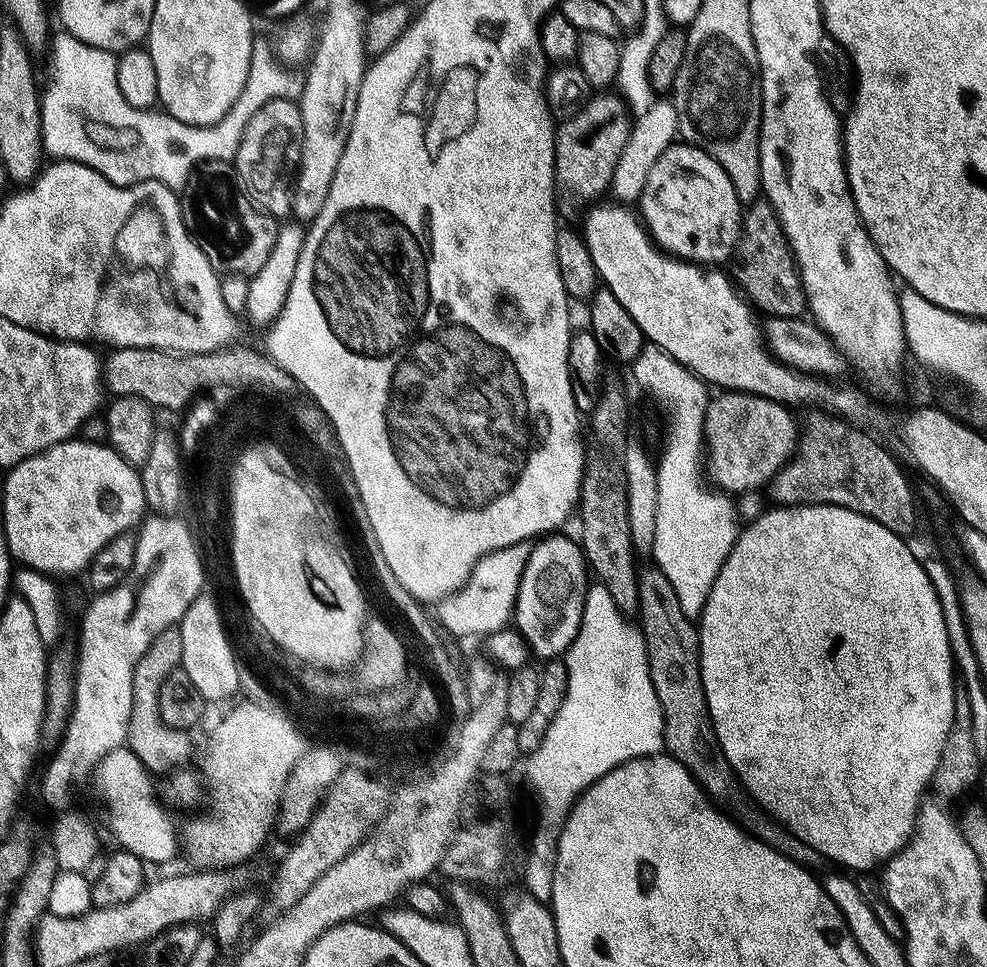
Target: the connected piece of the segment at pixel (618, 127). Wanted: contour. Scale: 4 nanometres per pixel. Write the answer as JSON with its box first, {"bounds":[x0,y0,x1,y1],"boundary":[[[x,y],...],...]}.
{"bounds":[556,90,631,222],"boundary":[[[612,90],[593,95],[574,118],[563,121],[556,128],[556,211],[563,219],[564,216],[568,219],[565,221],[572,222],[576,215],[579,217],[585,209],[595,205],[603,192],[611,189],[614,166],[618,166],[622,146],[626,146],[631,129],[630,111],[623,97]]]}

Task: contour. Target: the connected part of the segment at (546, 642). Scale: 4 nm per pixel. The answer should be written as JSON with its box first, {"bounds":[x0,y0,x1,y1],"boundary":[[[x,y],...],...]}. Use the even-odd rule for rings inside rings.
{"bounds":[513,534,590,659],"boundary":[[[548,534],[532,547],[523,568],[513,609],[515,629],[526,639],[533,657],[557,659],[565,655],[581,626],[590,574],[581,545],[564,534]]]}

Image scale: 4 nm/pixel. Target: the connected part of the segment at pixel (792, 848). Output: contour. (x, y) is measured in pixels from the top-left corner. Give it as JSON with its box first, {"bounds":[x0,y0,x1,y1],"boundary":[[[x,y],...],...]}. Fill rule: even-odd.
{"bounds":[637,567,822,866],"boundary":[[[641,567],[638,572],[637,588],[640,591],[638,620],[641,620],[639,623],[644,633],[650,682],[654,682],[654,694],[658,694],[658,702],[662,706],[664,715],[664,742],[667,751],[672,759],[686,766],[686,770],[700,783],[700,787],[712,797],[713,801],[719,802],[729,813],[735,814],[739,823],[751,835],[801,866],[821,863],[822,857],[814,846],[800,839],[799,832],[793,832],[776,813],[765,808],[740,783],[735,770],[730,766],[712,725],[702,686],[700,634],[697,625],[689,620],[682,610],[682,602],[678,602],[678,594],[670,582],[667,571],[663,567],[655,567],[644,569]]]}

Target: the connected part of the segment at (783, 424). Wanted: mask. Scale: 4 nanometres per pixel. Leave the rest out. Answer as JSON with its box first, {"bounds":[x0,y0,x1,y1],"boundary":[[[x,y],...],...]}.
{"bounds":[704,390,798,494],"boundary":[[[724,390],[716,395],[709,399],[708,409],[704,415],[707,479],[725,494],[739,494],[744,491],[763,489],[776,477],[776,473],[788,463],[792,453],[795,452],[798,439],[798,420],[796,424],[795,418],[788,413],[791,411],[785,405],[765,396],[731,390]]]}

